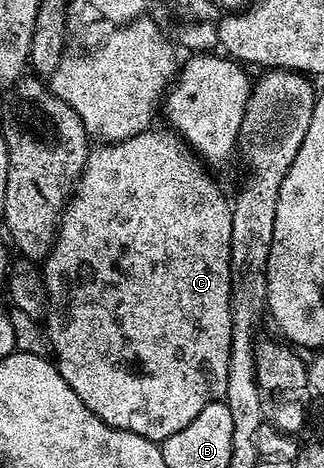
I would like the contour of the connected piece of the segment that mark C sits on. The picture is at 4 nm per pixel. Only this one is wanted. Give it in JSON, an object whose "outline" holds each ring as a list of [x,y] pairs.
{"outline":[[[149,128],[121,142],[97,145],[100,146],[97,150],[96,147],[89,149],[88,163],[64,208],[56,243],[42,263],[42,275],[48,293],[46,331],[53,342],[54,361],[62,380],[74,388],[78,400],[82,400],[98,420],[159,444],[174,436],[174,432],[182,432],[208,402],[221,401],[228,387],[232,352],[232,202],[212,179],[213,171],[175,130],[156,129]]]}

